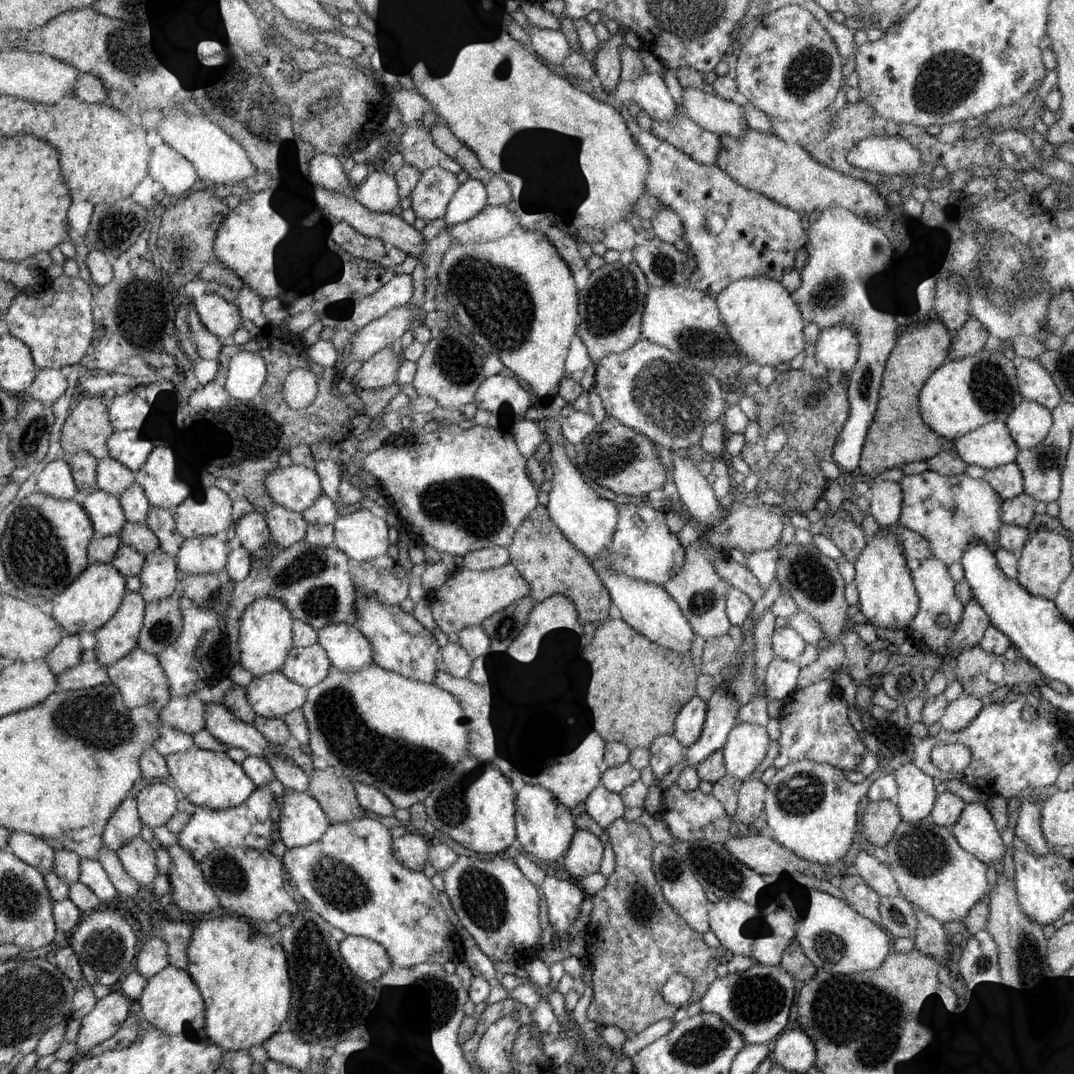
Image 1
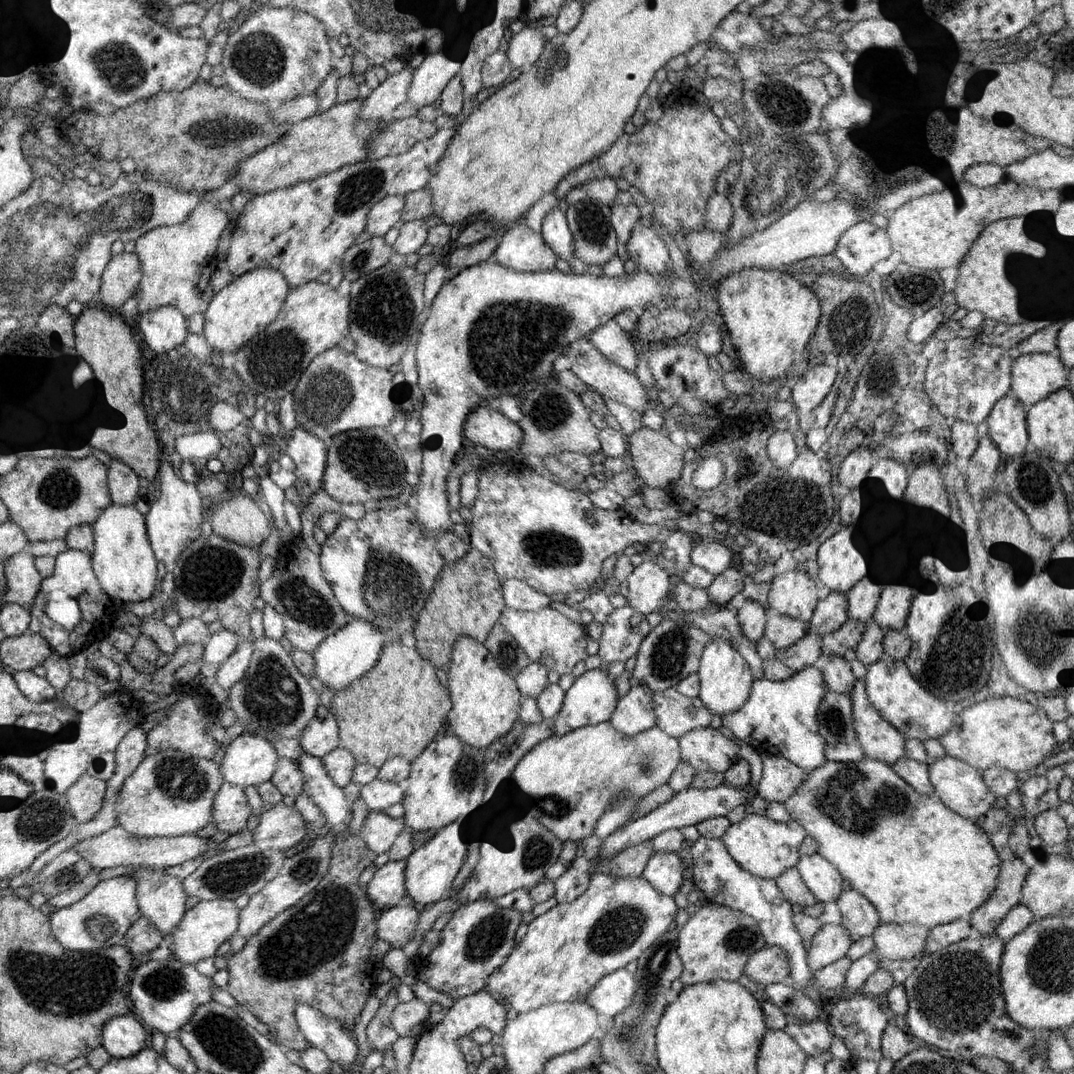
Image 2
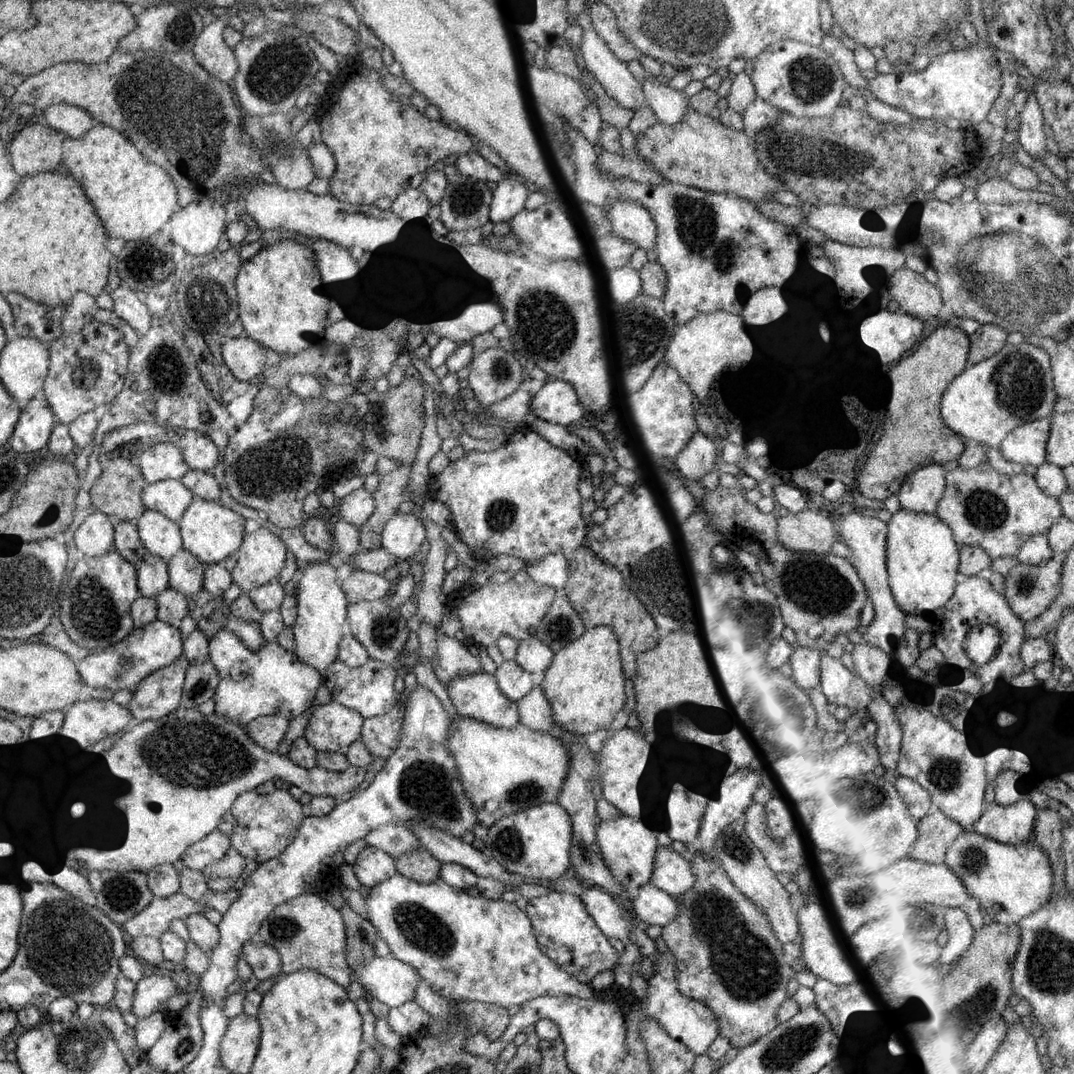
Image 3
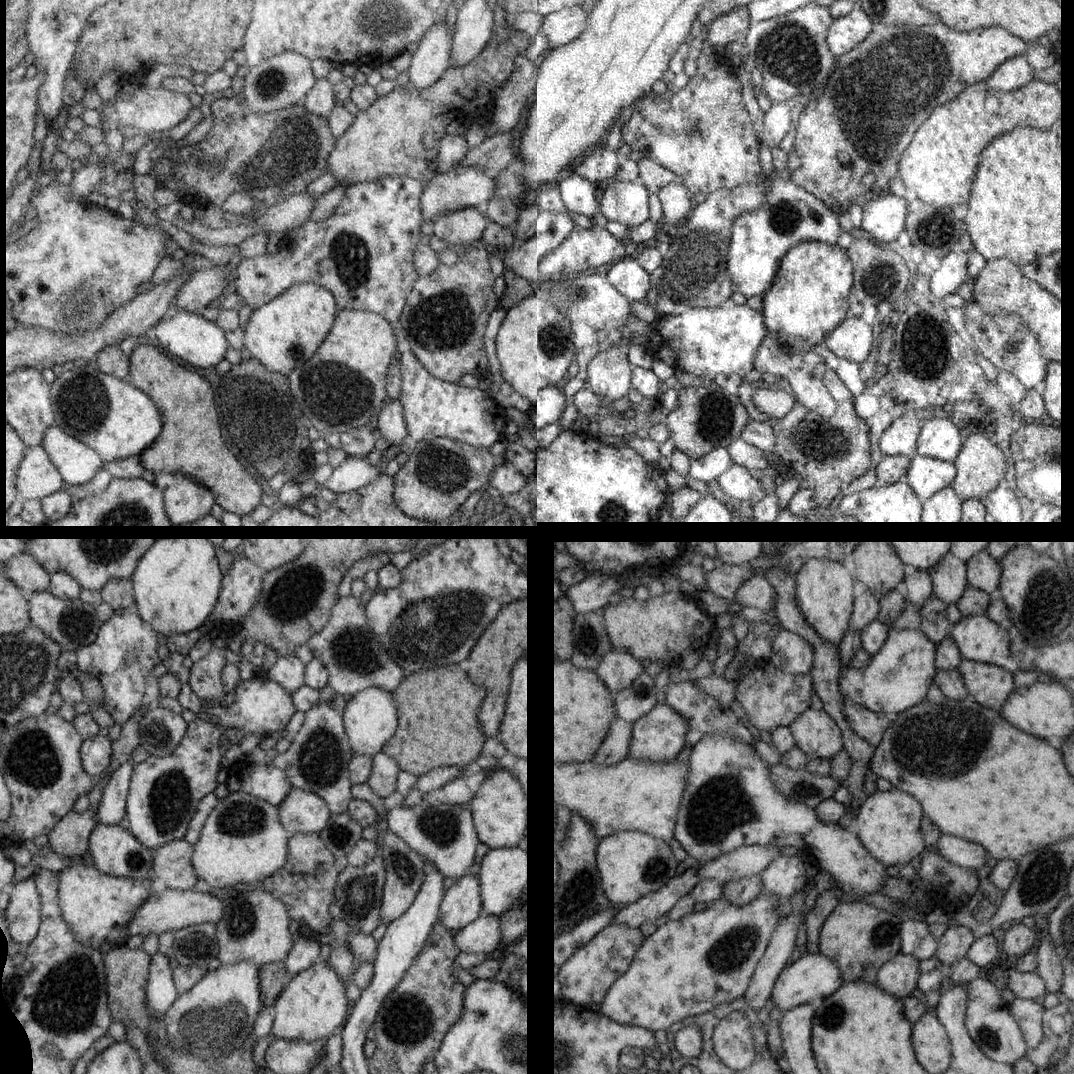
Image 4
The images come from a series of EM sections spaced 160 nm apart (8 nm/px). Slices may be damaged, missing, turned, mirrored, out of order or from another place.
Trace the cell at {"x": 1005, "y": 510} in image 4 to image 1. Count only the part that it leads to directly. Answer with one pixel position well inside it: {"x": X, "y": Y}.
{"x": 56, "y": 479}

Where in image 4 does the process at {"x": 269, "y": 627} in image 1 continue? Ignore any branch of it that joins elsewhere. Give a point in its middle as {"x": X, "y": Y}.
{"x": 825, "y": 591}

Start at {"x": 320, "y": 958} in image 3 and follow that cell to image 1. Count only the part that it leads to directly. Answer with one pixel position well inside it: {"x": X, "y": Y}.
{"x": 250, "y": 882}

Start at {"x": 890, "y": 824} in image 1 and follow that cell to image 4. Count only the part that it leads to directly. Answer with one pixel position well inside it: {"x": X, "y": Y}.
{"x": 173, "y": 863}

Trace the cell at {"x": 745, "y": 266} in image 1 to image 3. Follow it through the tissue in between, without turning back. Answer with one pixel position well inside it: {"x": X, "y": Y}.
{"x": 717, "y": 252}

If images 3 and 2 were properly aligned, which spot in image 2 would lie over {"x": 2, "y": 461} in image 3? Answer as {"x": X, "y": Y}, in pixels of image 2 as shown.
{"x": 1044, "y": 475}

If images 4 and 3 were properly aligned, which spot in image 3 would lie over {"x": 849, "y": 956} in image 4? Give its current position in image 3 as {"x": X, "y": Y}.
{"x": 315, "y": 954}

